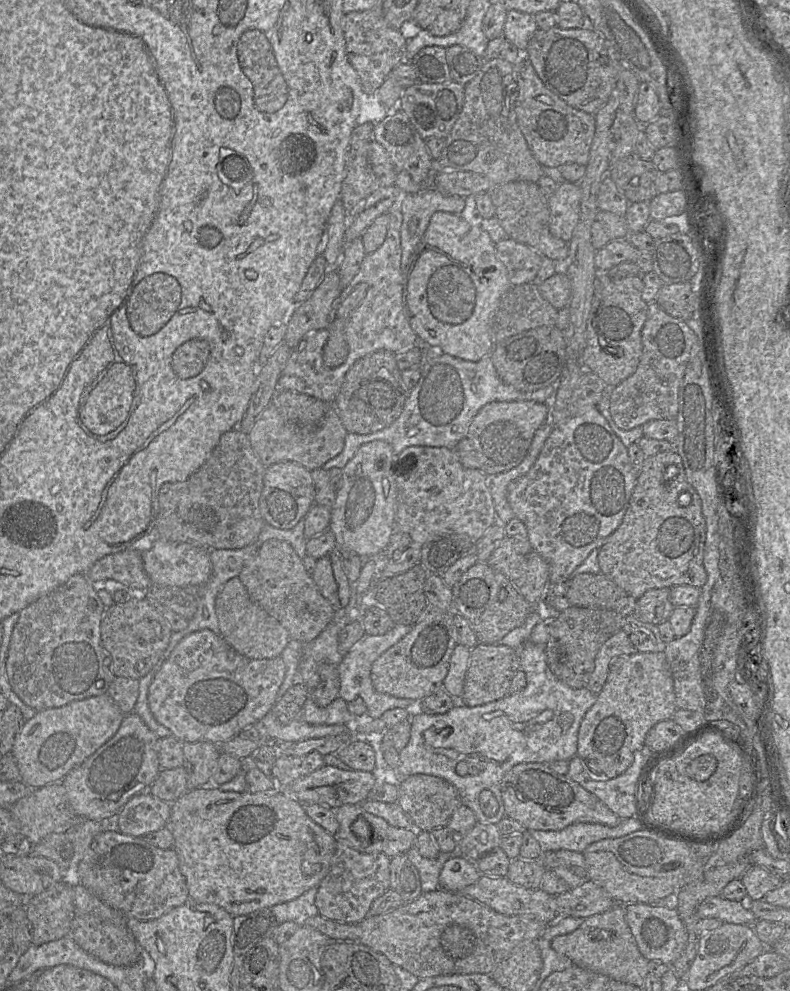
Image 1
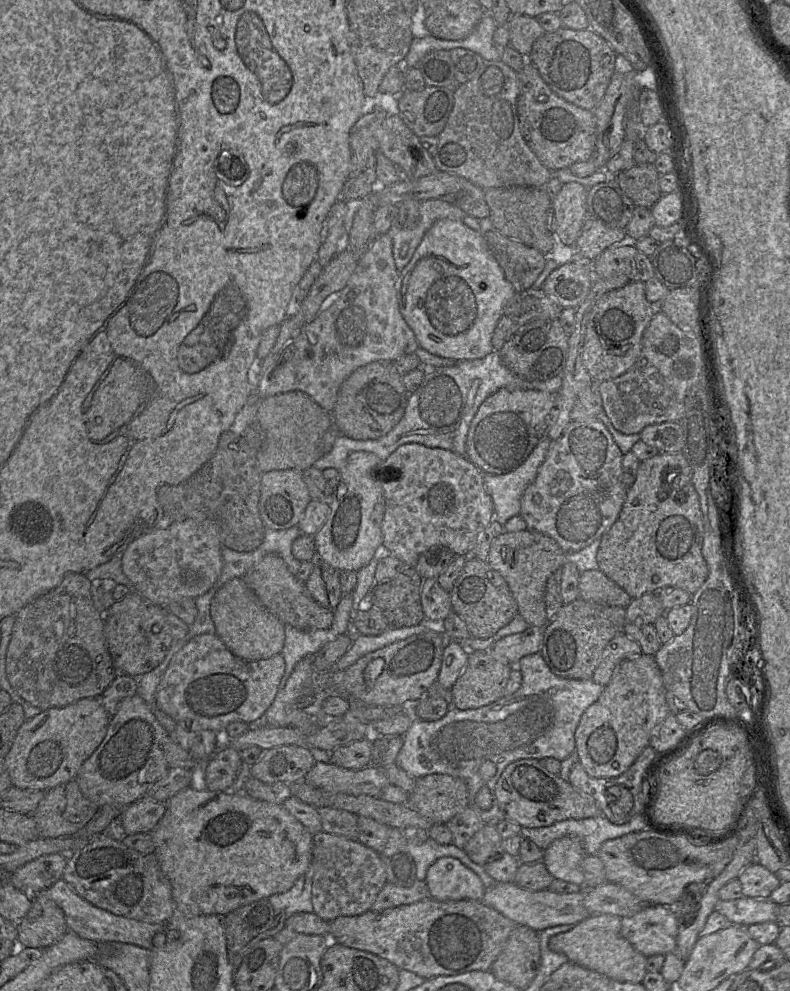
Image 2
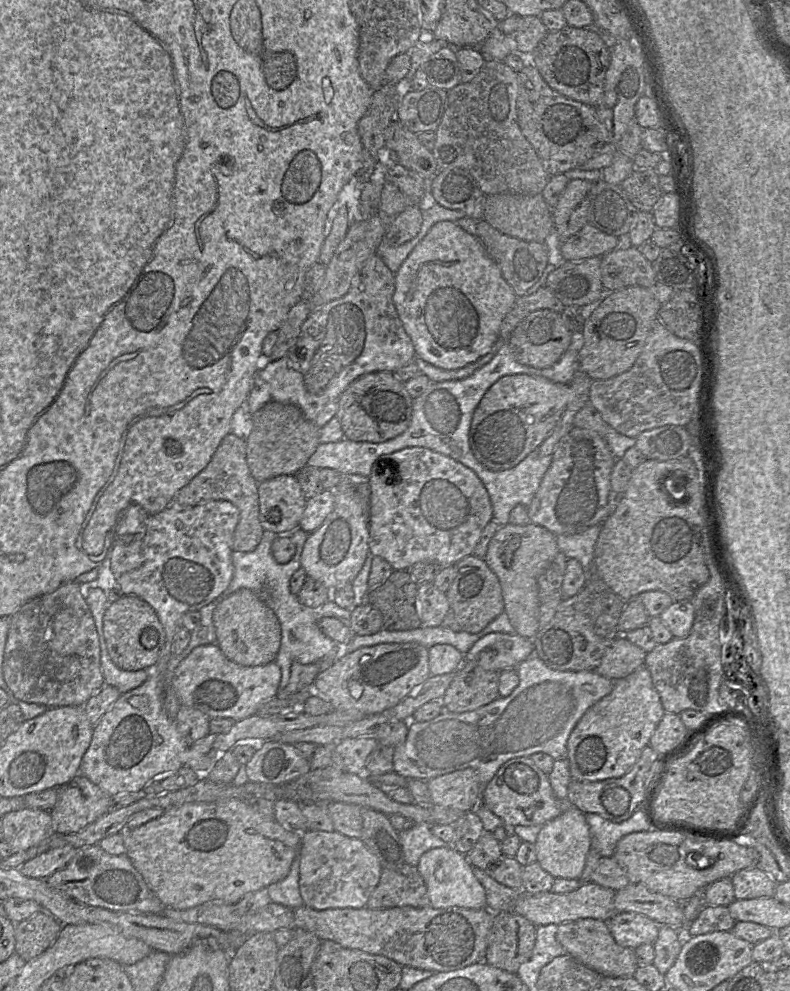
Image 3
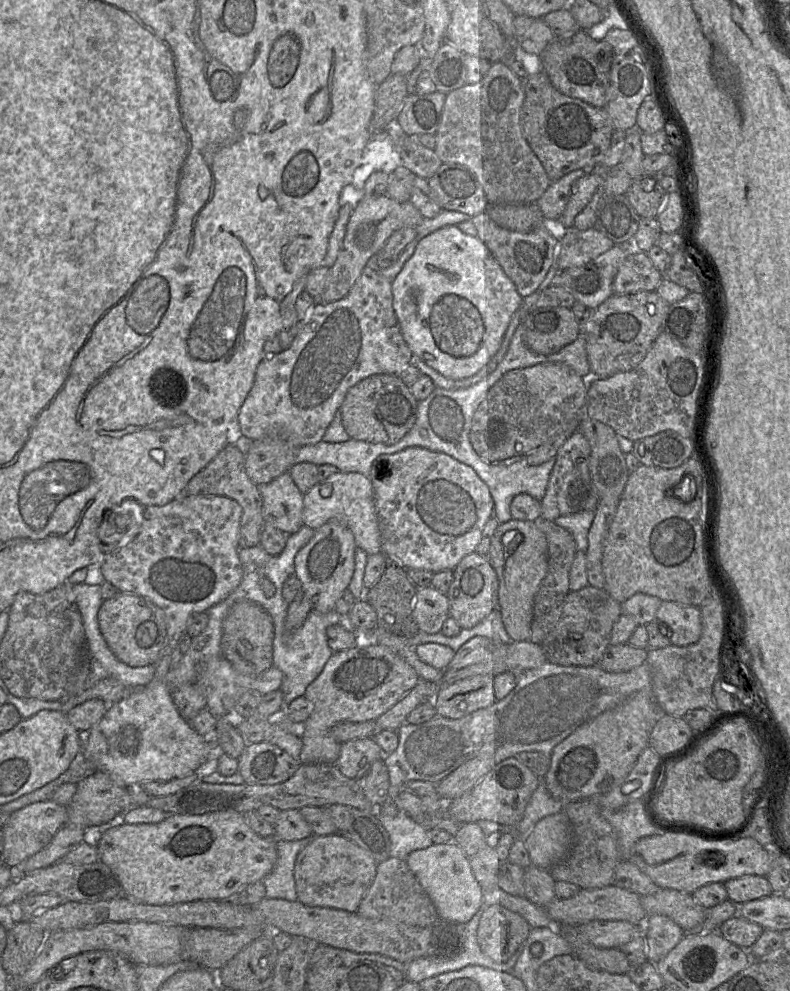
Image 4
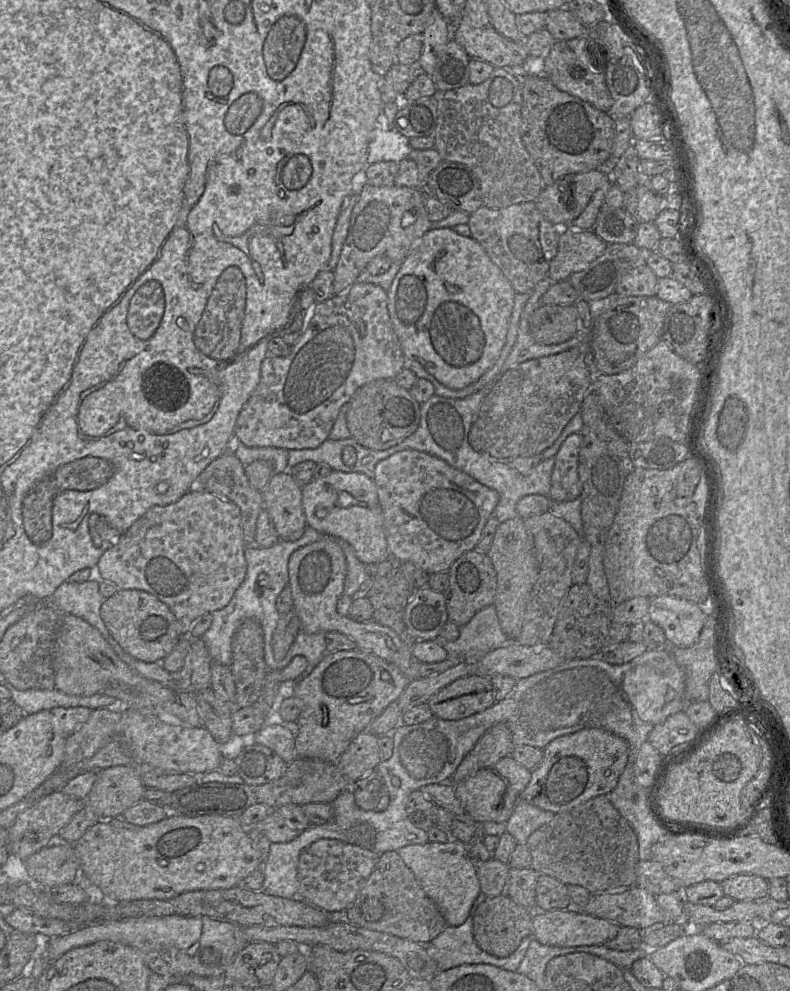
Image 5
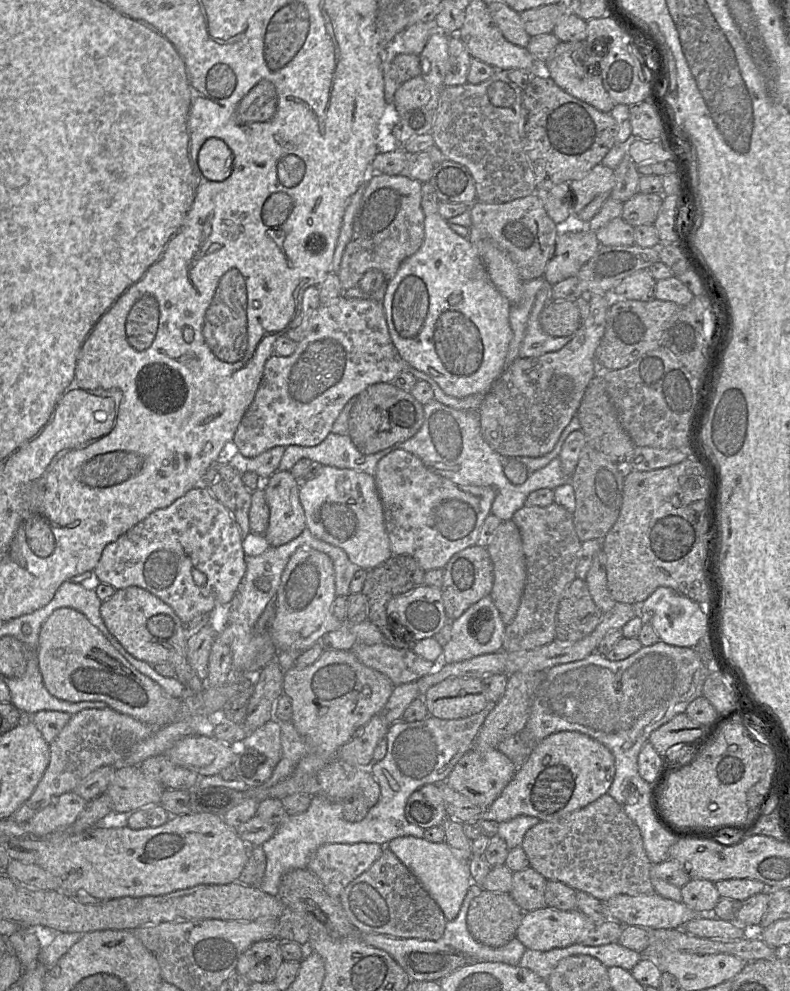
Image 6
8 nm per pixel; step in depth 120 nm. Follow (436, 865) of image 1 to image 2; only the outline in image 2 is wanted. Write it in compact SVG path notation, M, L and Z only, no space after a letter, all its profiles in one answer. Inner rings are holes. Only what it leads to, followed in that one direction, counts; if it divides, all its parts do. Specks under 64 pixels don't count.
M429 837L422 844L407 843L407 848L416 865L416 877L424 881L429 867L439 858L451 856L459 859L465 866L474 871L481 879L485 888L493 886L496 881L488 875L484 867L473 862L465 851L453 843L442 845Z

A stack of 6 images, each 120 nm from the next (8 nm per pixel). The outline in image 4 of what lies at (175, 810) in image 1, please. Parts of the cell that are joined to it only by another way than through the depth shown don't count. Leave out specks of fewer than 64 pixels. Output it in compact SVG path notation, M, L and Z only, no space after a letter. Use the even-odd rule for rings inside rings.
M218 811L204 815L168 814L163 821L154 824L128 824L120 819L109 826L100 826L97 830L101 831L97 841L98 860L107 865L117 876L123 890L123 896L150 905L174 905L197 900L233 900L248 885L263 880L274 868L278 856L278 840L275 837L264 838L259 836L249 826L246 816L235 811Z

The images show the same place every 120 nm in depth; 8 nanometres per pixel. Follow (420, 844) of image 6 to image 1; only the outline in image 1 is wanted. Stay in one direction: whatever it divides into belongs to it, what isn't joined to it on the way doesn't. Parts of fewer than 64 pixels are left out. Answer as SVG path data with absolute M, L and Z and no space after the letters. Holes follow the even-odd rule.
M456 854L443 865L439 875L439 886L447 891L461 892L465 887L474 884L481 875L474 862Z

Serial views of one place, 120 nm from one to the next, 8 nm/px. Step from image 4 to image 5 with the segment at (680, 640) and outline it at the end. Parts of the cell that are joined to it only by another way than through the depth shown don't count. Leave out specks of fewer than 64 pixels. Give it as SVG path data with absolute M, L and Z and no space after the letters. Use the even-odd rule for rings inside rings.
M668 595L649 600L646 620L662 628L670 646L687 648L698 640L706 615L697 604Z

